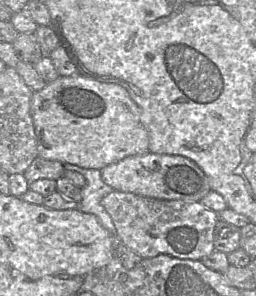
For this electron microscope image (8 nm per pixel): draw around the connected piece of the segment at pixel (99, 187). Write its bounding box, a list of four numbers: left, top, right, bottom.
[64,163,116,237]

